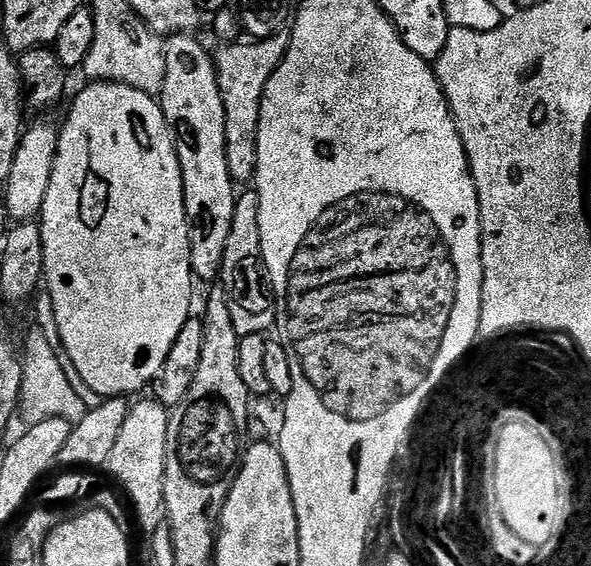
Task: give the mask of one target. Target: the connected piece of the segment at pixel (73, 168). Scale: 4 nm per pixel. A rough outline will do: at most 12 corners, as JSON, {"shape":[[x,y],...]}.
{"shape":[[151,93],[61,121],[44,292],[98,398],[191,319],[182,171]]}

